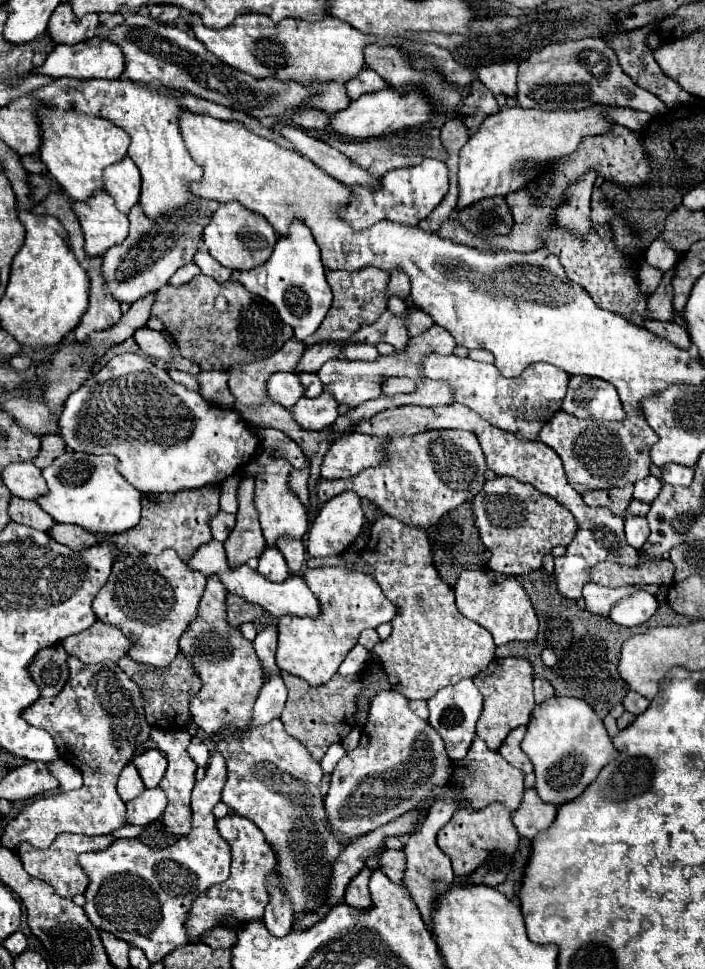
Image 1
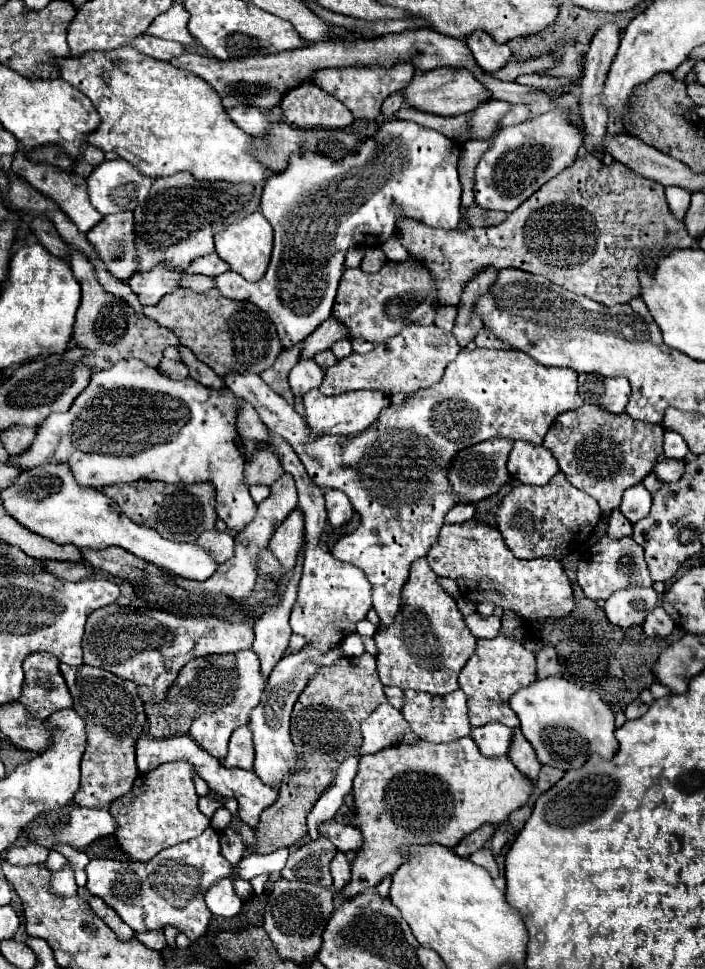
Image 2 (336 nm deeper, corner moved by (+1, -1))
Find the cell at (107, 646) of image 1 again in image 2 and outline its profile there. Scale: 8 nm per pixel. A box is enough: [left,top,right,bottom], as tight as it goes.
[83,602,253,702]

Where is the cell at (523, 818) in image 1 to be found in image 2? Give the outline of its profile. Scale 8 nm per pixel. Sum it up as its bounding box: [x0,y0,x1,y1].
[509,728,541,784]

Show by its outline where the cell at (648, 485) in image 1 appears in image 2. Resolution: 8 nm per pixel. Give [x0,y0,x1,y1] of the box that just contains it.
[653,458,687,482]

